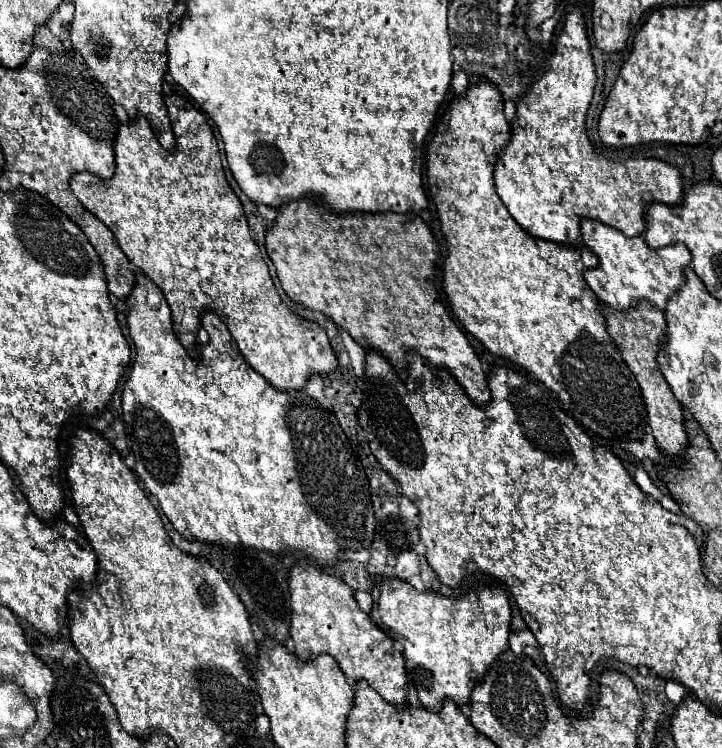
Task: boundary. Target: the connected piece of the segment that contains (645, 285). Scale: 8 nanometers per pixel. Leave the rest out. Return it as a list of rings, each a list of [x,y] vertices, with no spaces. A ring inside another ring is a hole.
[[[584,218],[580,222],[580,234],[584,246],[588,246],[598,256],[598,266],[584,274],[586,284],[598,296],[598,300],[614,310],[626,310],[640,300],[648,300],[660,310],[666,308],[668,298],[684,282],[682,270],[690,266],[690,252],[684,244],[670,244],[666,248],[650,248],[642,236],[626,238],[612,226],[606,226],[598,220]]]

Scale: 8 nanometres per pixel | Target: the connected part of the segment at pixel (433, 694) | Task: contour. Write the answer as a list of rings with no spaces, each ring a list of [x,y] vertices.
[[[384,578],[374,586],[372,598],[374,606],[370,618],[374,622],[378,622],[380,618],[388,634],[400,644],[406,660],[408,678],[414,682],[420,702],[434,712],[440,710],[444,698],[450,698],[456,704],[468,704],[472,688],[486,676],[490,664],[498,658],[498,654],[508,648],[510,604],[506,592],[500,586],[478,584],[462,596],[444,596],[434,590],[418,592],[414,586],[398,578]]]

